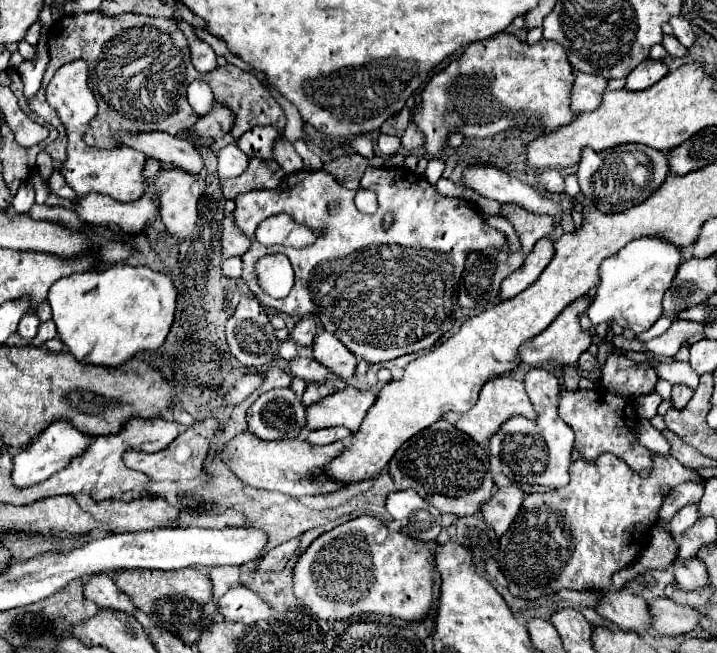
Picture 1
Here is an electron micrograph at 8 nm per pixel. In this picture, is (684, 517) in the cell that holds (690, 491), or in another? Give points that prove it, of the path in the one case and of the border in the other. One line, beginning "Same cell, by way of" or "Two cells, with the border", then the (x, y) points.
Two cells, with the border (667, 525), (681, 507), (698, 503)

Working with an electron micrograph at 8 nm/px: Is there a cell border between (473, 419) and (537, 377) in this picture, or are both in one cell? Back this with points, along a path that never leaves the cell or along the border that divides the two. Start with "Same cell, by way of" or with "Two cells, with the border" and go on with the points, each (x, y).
Two cells, with the border (535, 412), (532, 403), (529, 401), (528, 393), (526, 392), (523, 380)

